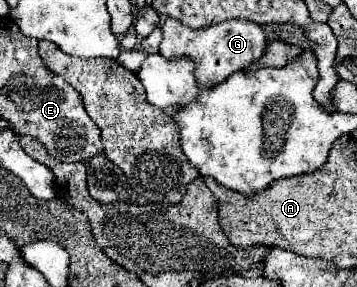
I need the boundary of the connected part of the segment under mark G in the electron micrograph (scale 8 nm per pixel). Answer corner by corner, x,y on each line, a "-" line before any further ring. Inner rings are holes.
167,18
161,28
163,28
163,42
159,46
159,52
165,58
191,56
197,64
197,70
195,70
197,82
203,86
217,84
219,80
225,80
231,72
251,66
255,60
261,60
261,56
267,50
267,36
263,28
247,20
235,18
235,20
225,20
221,24
215,24
215,26
193,30
193,28
183,26
175,18

